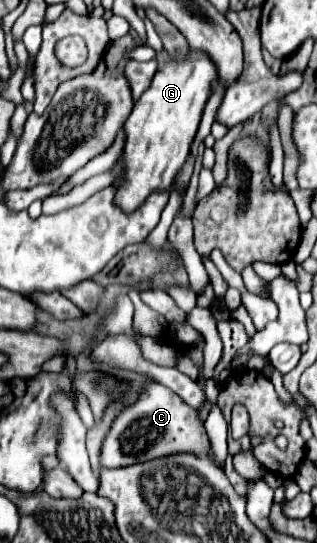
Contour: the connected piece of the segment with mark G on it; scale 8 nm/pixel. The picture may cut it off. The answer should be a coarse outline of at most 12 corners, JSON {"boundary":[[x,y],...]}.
{"boundary":[[188,48],[124,124],[116,202],[170,190],[218,70]]}

